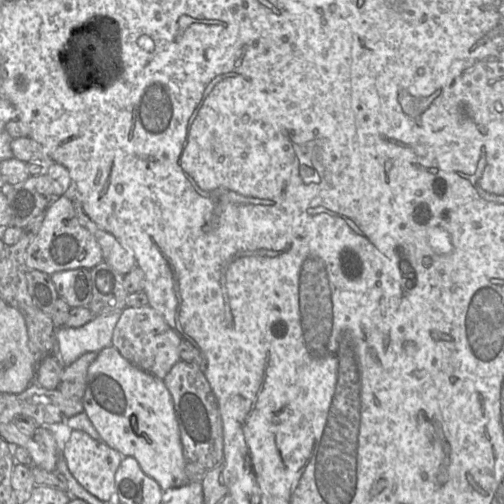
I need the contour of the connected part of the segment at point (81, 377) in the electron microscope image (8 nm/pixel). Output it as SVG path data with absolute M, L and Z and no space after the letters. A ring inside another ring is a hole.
M87 352L68 366L64 366L57 389L67 398L84 397L88 368L97 358L97 352Z

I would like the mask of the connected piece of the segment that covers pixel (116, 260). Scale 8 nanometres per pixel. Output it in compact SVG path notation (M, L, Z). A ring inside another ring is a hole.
M72 199L76 216L82 226L87 228L98 241L103 261L122 275L126 275L136 266L133 253L121 244L111 233L100 229L84 212L79 199Z

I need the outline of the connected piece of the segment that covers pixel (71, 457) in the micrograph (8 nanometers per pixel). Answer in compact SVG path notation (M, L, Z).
M72 430L63 449L63 457L75 479L98 499L107 502L113 494L117 494L115 474L123 459L119 451L109 447L106 443L98 442L84 431Z

